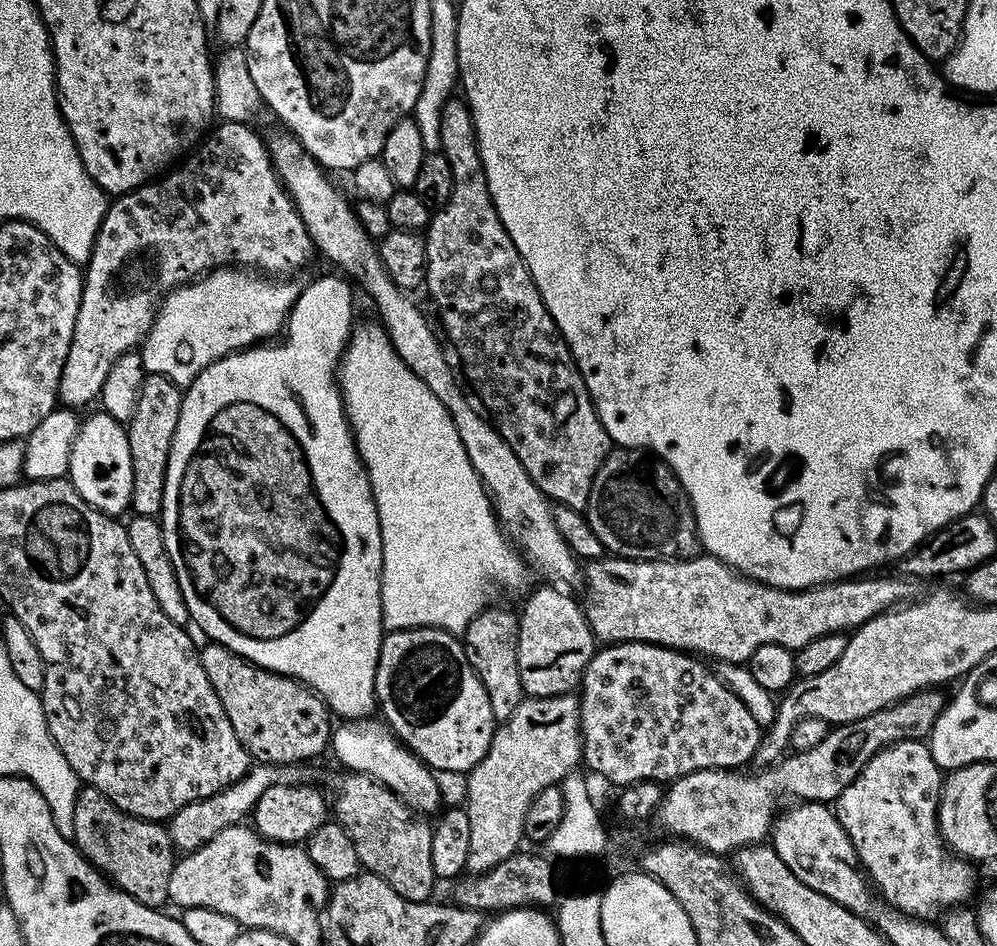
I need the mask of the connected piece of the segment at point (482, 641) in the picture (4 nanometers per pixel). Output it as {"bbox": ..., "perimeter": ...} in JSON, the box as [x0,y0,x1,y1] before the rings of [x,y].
{"bbox":[462,607,526,722],"perimeter":[[[496,607],[485,608],[470,621],[462,633],[462,643],[470,666],[476,671],[486,690],[486,698],[490,698],[490,710],[494,718],[503,722],[514,714],[518,704],[525,699],[526,693],[522,686],[518,662],[520,621],[515,611]]]}

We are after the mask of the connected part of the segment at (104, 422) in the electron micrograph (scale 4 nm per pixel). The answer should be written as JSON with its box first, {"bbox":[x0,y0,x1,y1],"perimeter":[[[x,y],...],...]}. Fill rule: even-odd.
{"bbox":[67,410,132,518],"perimeter":[[[103,410],[86,416],[70,450],[67,479],[75,486],[76,493],[90,502],[90,506],[113,518],[123,517],[123,512],[127,513],[132,503],[132,463],[125,425]]]}

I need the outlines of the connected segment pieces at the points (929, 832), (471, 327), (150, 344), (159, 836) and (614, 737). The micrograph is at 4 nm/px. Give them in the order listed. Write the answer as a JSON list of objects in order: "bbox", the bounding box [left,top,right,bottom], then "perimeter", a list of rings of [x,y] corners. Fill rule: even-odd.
[{"bbox":[834,740,976,918],"perimeter":[[[900,740],[896,744],[889,744],[887,748],[882,748],[879,752],[874,753],[870,758],[870,762],[866,762],[866,766],[858,774],[858,778],[854,778],[854,782],[850,782],[850,786],[846,786],[846,790],[842,790],[840,797],[834,801],[836,818],[841,824],[842,829],[849,836],[850,842],[856,851],[859,866],[866,873],[871,887],[879,893],[885,904],[896,908],[897,911],[903,912],[907,916],[932,918],[935,912],[940,914],[945,910],[951,910],[968,902],[968,899],[972,896],[972,891],[976,888],[976,872],[972,869],[975,867],[965,857],[958,856],[955,852],[949,850],[944,843],[944,837],[940,835],[938,805],[940,802],[941,783],[942,770],[934,762],[931,747],[924,740]]]},{"bbox":[423,98,614,510],"perimeter":[[[449,98],[442,106],[442,123],[438,126],[438,138],[440,139],[439,153],[444,155],[446,161],[450,164],[450,171],[453,174],[453,189],[450,190],[449,200],[442,207],[435,209],[432,213],[432,221],[428,223],[426,235],[424,236],[424,245],[426,246],[426,278],[423,287],[428,288],[428,292],[432,295],[432,300],[437,304],[436,312],[440,315],[439,327],[444,327],[443,335],[448,335],[447,343],[452,343],[451,351],[456,351],[455,359],[464,363],[464,372],[462,376],[470,385],[471,391],[476,391],[475,399],[482,405],[483,411],[490,417],[491,423],[494,425],[497,434],[505,440],[506,445],[518,456],[518,461],[522,462],[525,467],[526,474],[530,476],[534,483],[544,492],[545,496],[557,505],[584,510],[588,507],[588,499],[590,498],[590,490],[594,484],[594,478],[598,474],[598,470],[602,466],[602,462],[610,455],[614,441],[609,436],[606,426],[602,426],[600,416],[596,412],[596,406],[592,402],[592,395],[588,393],[588,387],[584,385],[582,374],[578,370],[576,360],[572,356],[572,352],[568,349],[568,344],[562,338],[560,333],[560,325],[554,322],[554,318],[550,318],[550,310],[546,310],[546,302],[542,302],[542,294],[538,294],[538,286],[534,286],[534,278],[530,274],[530,270],[526,266],[526,262],[522,258],[522,254],[518,254],[518,246],[505,246],[503,237],[503,229],[501,227],[501,219],[498,218],[498,210],[492,201],[492,195],[488,189],[486,182],[486,170],[482,166],[482,158],[480,151],[476,145],[476,131],[474,130],[474,118],[472,111],[468,109],[467,103],[460,98]]]},{"bbox":[138,266,302,386],"perimeter":[[[229,266],[217,268],[214,272],[171,289],[161,304],[159,301],[148,336],[138,352],[141,362],[144,363],[145,373],[162,374],[170,378],[170,382],[187,386],[198,378],[198,374],[202,374],[202,370],[206,370],[223,356],[230,356],[233,352],[279,337],[302,289],[299,283],[291,284],[290,281],[288,278],[269,278],[239,266]]]},{"bbox":[71,786,174,909],"perimeter":[[[84,786],[81,787],[78,798],[74,802],[74,834],[71,839],[76,849],[80,851],[80,855],[101,876],[111,881],[121,892],[130,894],[130,898],[142,902],[142,906],[163,909],[169,903],[168,891],[174,863],[174,849],[167,827],[163,823],[143,816],[131,816],[118,806],[114,806],[114,802],[103,796],[96,788]]]},{"bbox":[578,640,762,786],"perimeter":[[[630,640],[621,643],[609,643],[601,647],[590,658],[584,668],[584,674],[578,685],[578,699],[580,705],[580,745],[583,748],[582,764],[589,773],[597,772],[608,780],[613,780],[616,786],[633,784],[639,780],[655,780],[657,782],[671,782],[691,772],[703,768],[739,769],[747,765],[755,754],[755,748],[760,742],[762,729],[758,722],[754,722],[754,714],[742,706],[740,699],[720,681],[719,675],[707,668],[695,655],[679,651],[675,648],[664,648],[660,644],[646,644],[642,640]]]}]

